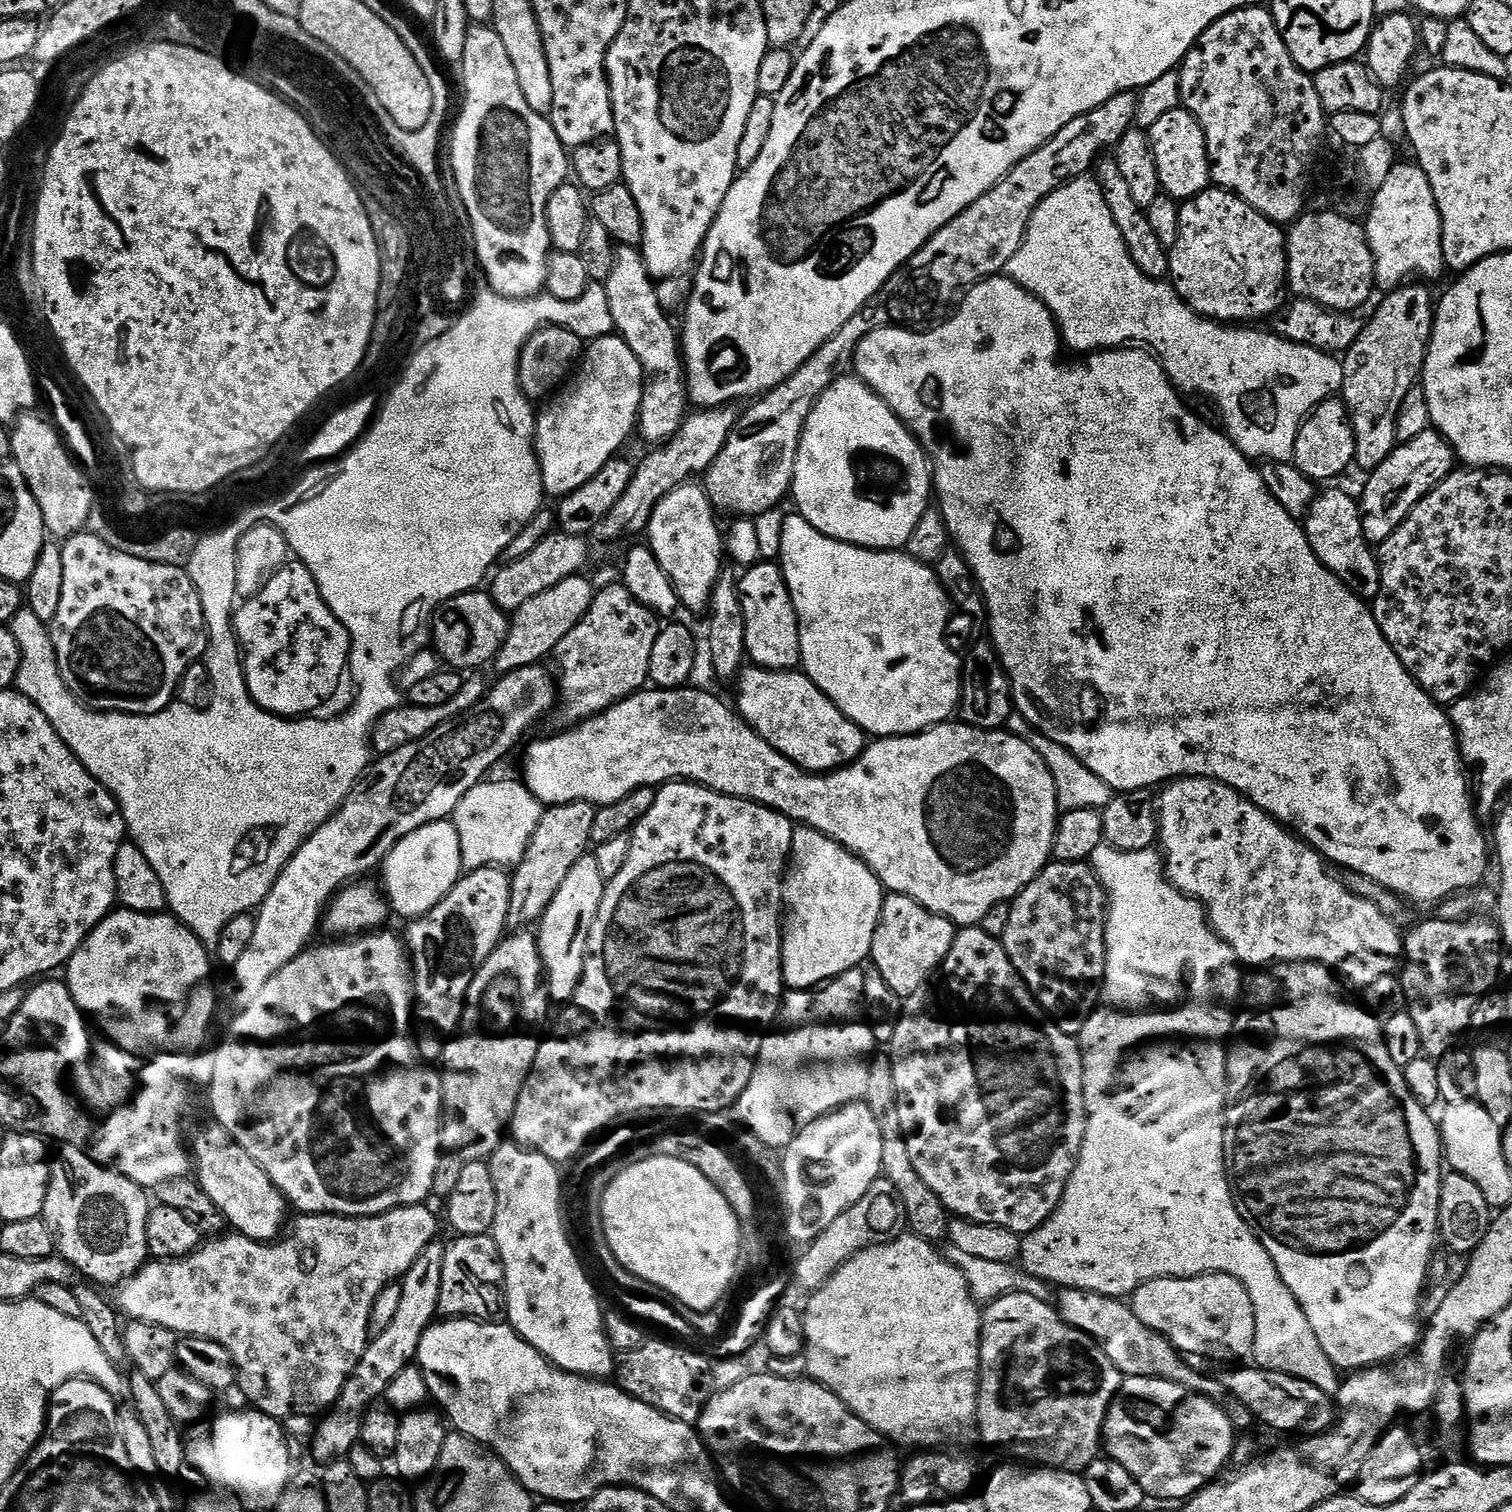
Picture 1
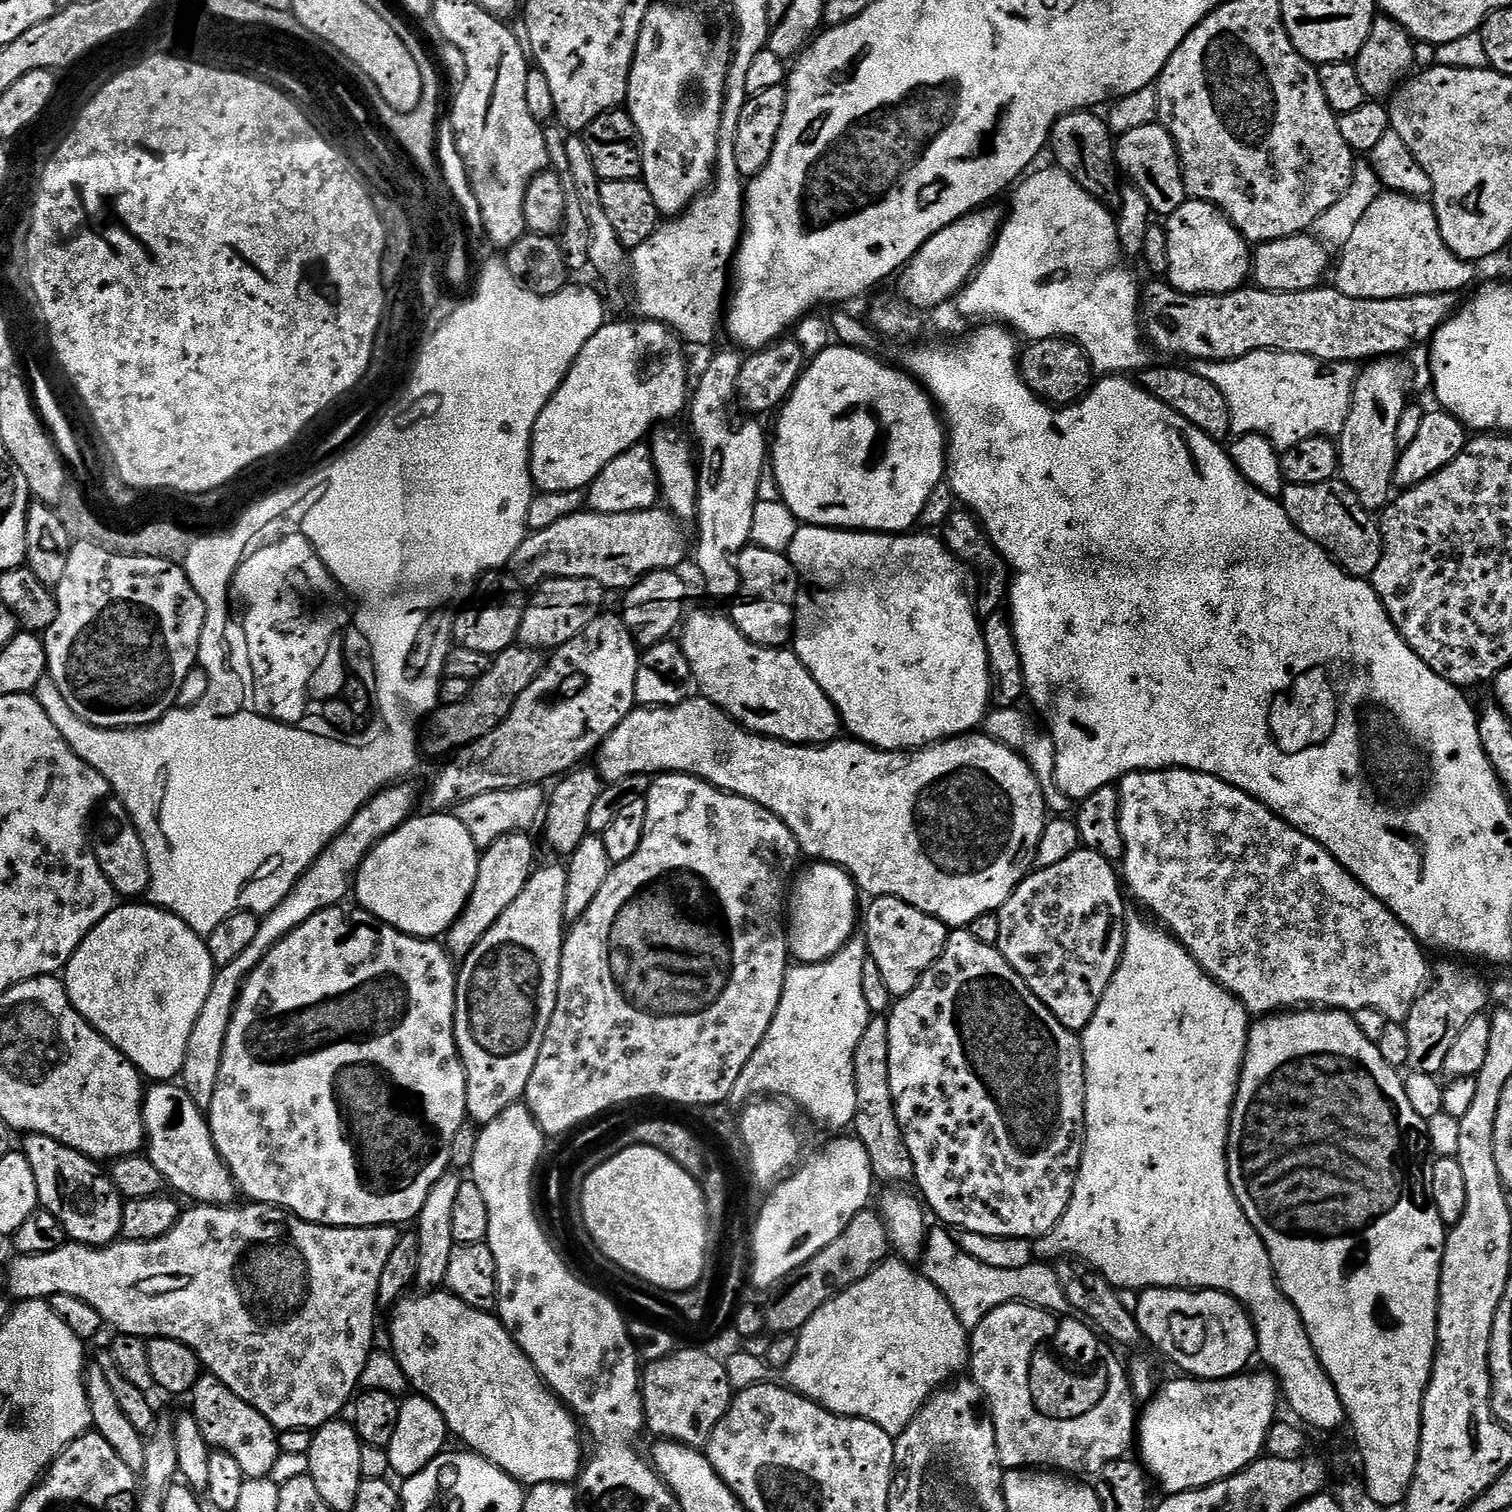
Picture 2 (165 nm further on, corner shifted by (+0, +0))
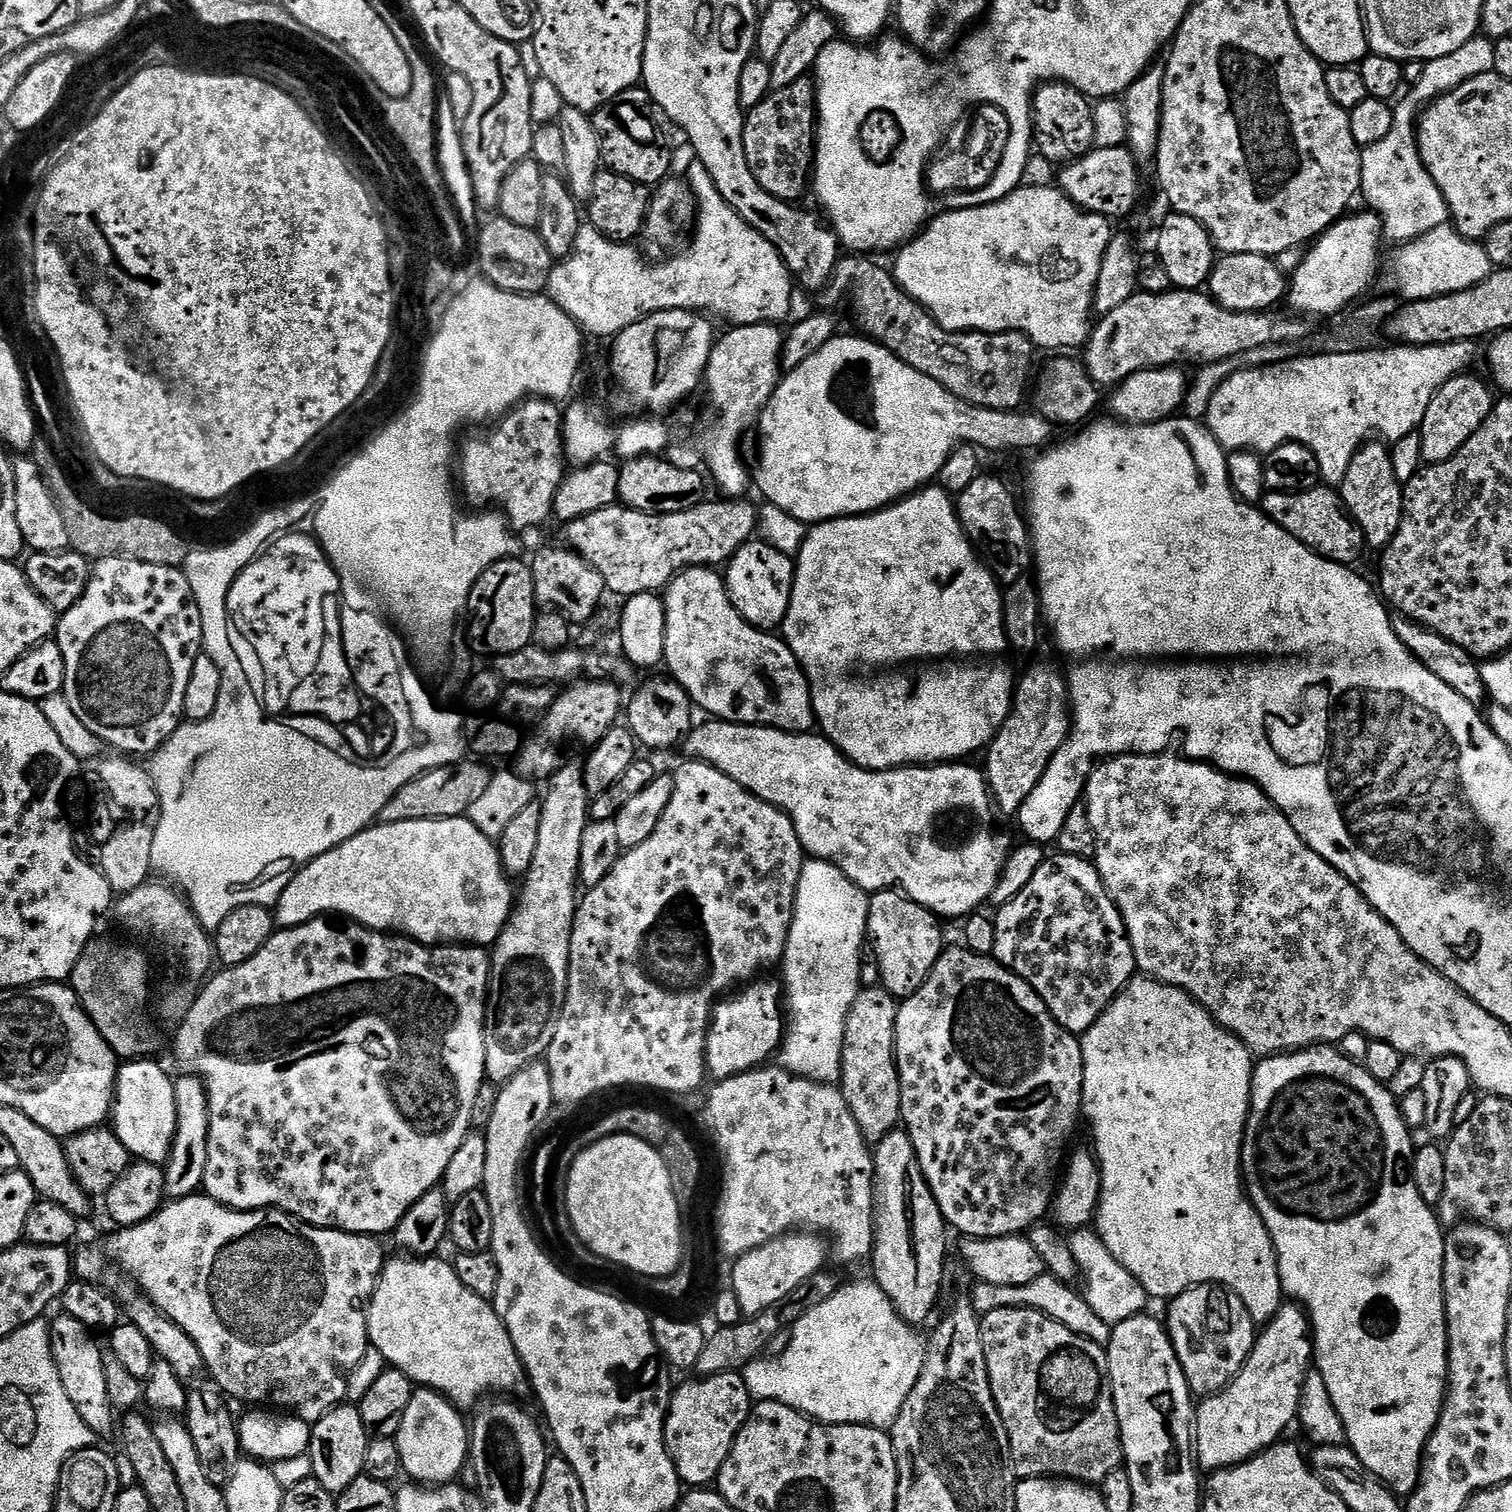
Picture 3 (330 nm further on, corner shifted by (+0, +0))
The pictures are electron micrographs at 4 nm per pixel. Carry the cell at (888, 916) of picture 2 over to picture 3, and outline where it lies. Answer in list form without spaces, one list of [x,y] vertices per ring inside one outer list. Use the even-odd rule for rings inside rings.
[[[899,891],[877,892],[869,899],[866,940],[878,958],[880,984],[891,996],[910,997],[926,983],[946,947],[940,924],[929,908],[923,908]]]

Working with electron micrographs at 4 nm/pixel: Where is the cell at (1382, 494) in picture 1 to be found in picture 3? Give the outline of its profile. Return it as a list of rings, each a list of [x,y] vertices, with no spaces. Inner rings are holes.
[[[1461,374],[1447,380],[1434,394],[1430,406],[1426,406],[1426,414],[1418,429],[1422,438],[1422,458],[1425,465],[1446,462],[1446,458],[1453,456],[1492,413],[1493,389],[1488,389],[1478,377],[1472,375]]]

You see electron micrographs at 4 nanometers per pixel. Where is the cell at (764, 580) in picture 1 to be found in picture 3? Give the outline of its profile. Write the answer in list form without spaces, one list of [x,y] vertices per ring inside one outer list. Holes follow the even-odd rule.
[[[753,538],[732,555],[723,577],[724,584],[728,587],[728,597],[746,622],[765,630],[776,630],[783,625],[796,577],[793,557],[760,538]]]

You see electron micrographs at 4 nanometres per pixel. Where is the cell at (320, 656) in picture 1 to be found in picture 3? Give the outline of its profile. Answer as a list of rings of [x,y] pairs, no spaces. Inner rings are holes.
[[[284,540],[272,556],[264,556],[256,568],[248,568],[244,576],[240,576],[240,584],[236,584],[236,592],[232,592],[232,616],[236,620],[235,627],[240,624],[244,628],[244,636],[256,644],[256,652],[260,652],[260,660],[264,660],[264,668],[268,668],[268,708],[272,712],[280,712],[288,700],[293,700],[294,688],[288,684],[272,684],[276,676],[304,676],[308,678],[314,666],[318,666],[318,658],[322,654],[325,642],[325,623],[323,621],[323,607],[328,598],[328,592],[336,592],[336,576],[332,576],[332,568],[324,564],[324,556],[308,544],[308,540]]]

